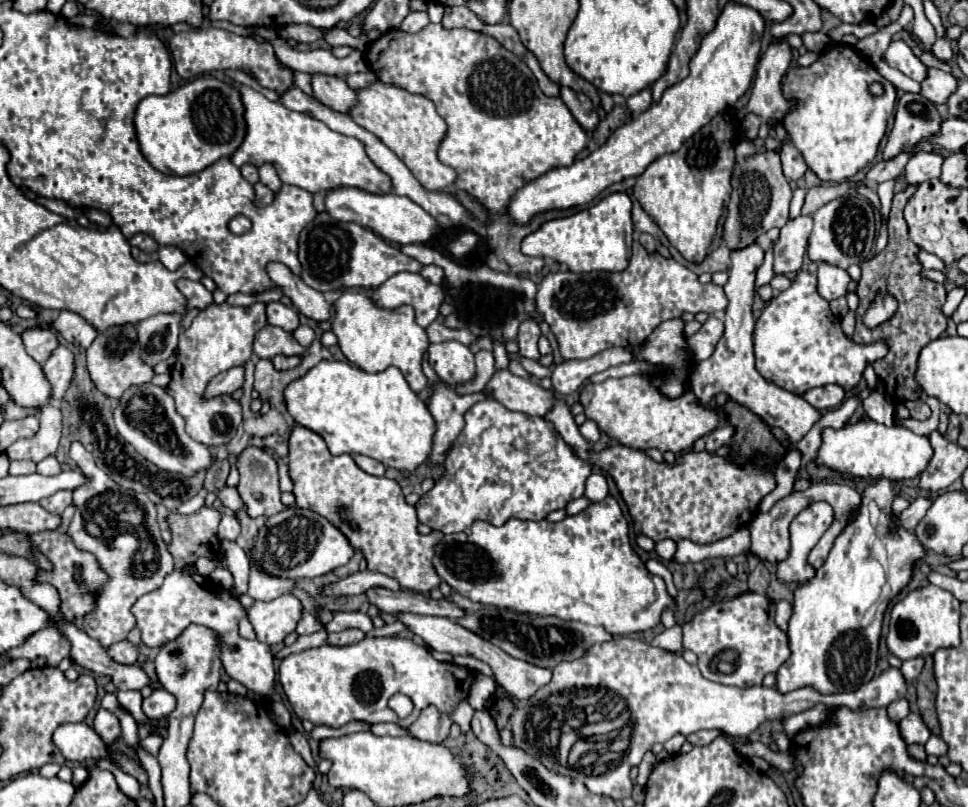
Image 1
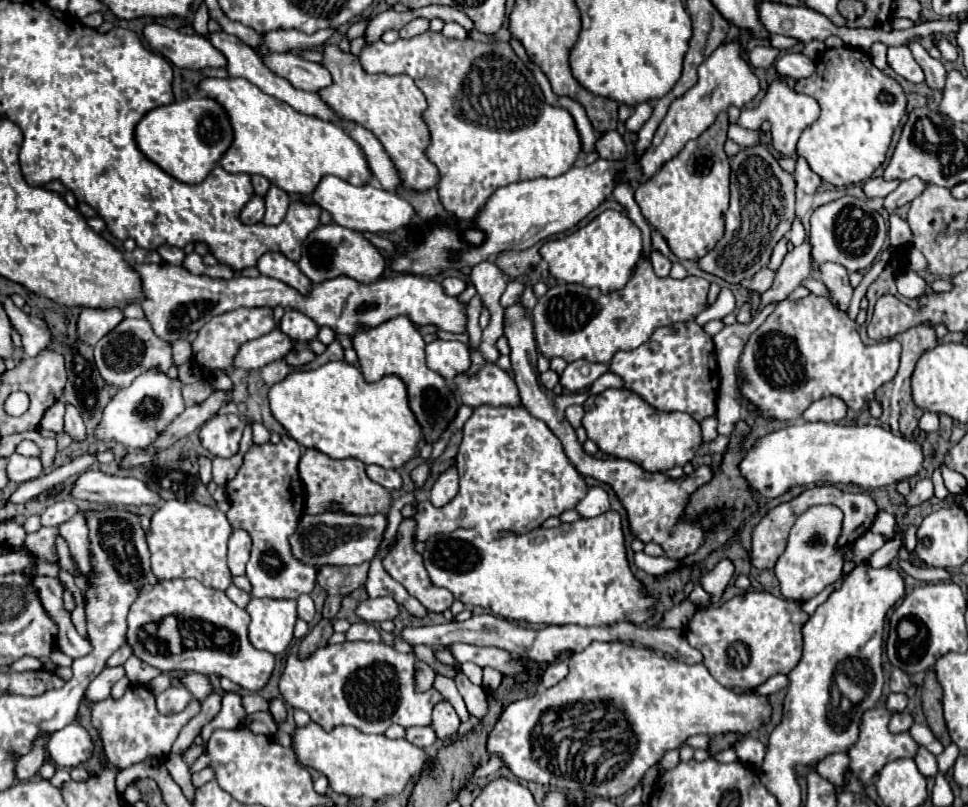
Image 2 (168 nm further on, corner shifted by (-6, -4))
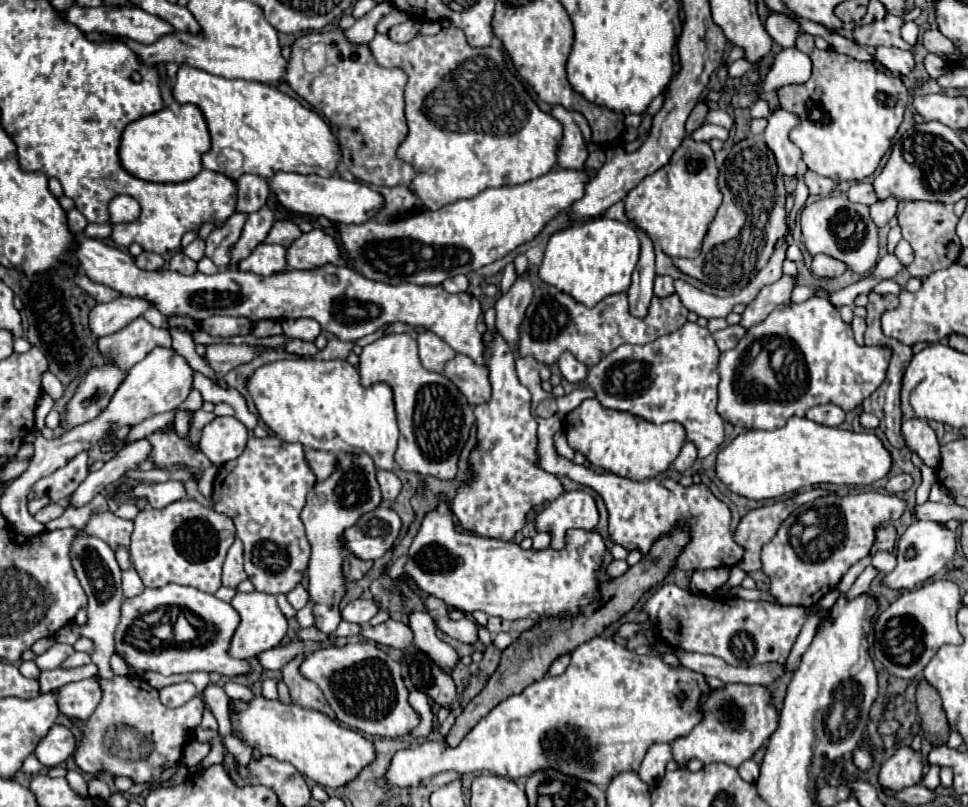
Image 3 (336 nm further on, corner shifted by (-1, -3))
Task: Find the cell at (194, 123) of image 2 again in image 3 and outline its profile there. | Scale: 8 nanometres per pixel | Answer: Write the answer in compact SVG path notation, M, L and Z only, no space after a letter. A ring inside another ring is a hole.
M183 104L177 114L163 108L131 122L121 138L121 164L127 172L149 182L185 182L201 170L201 156L209 152L211 136L203 112L195 104Z

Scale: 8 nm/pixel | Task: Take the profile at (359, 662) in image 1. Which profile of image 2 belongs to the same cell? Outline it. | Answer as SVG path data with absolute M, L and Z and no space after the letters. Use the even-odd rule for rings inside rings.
M344 641L338 645L326 645L308 659L298 659L296 655L288 657L288 665L280 679L280 693L290 707L306 711L310 719L322 725L324 729L332 729L336 725L352 725L362 733L384 733L390 727L390 723L398 723L402 727L422 727L430 725L432 707L444 697L436 689L430 689L426 693L414 691L414 661L414 655L400 653L384 643Z

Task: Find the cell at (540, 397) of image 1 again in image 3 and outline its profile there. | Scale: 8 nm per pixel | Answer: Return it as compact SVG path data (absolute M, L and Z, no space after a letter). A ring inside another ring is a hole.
M457 354L449 364L445 364L443 374L461 390L471 406L489 402L491 384L489 368L485 364L475 364L469 356Z

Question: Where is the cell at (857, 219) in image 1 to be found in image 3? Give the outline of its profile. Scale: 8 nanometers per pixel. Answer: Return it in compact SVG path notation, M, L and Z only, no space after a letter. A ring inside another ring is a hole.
M827 196L813 202L811 206L805 206L799 222L805 246L811 256L825 254L837 258L857 274L865 274L875 266L879 258L879 234L875 222L869 216L869 206L855 204L847 196Z

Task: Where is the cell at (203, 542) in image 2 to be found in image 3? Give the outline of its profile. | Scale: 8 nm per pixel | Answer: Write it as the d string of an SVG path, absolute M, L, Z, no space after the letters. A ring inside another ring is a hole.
M177 500L161 510L145 508L135 518L131 536L131 560L147 588L159 588L169 582L201 588L215 594L221 588L221 566L229 546L235 540L233 520L195 500Z

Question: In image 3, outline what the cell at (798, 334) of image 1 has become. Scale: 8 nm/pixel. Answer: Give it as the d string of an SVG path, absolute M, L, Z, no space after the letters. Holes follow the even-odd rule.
M813 296L801 303L789 303L775 308L769 318L755 324L739 340L733 350L719 358L719 406L717 412L723 420L741 428L777 430L787 424L791 416L805 416L811 406L837 404L845 412L855 410L869 394L873 394L885 380L889 366L889 346L859 346L853 338L851 324L843 322L839 310L825 298Z

